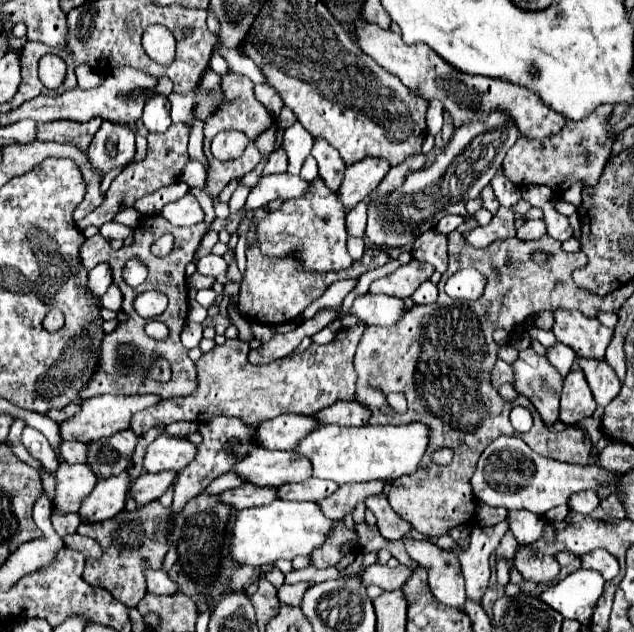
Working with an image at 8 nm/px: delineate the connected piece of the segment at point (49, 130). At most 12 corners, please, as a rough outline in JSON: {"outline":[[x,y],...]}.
{"outline":[[103,119],[37,123],[37,141],[87,151]]}

